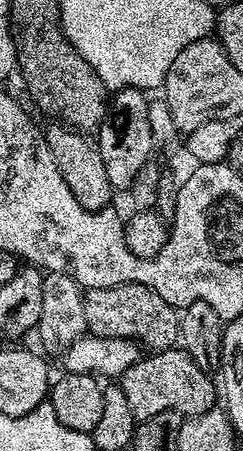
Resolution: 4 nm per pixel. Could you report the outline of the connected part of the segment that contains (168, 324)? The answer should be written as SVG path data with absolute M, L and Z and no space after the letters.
M120 283L107 289L88 288L84 297L86 330L90 335L137 340L152 350L170 350L180 338L178 310L142 283Z

